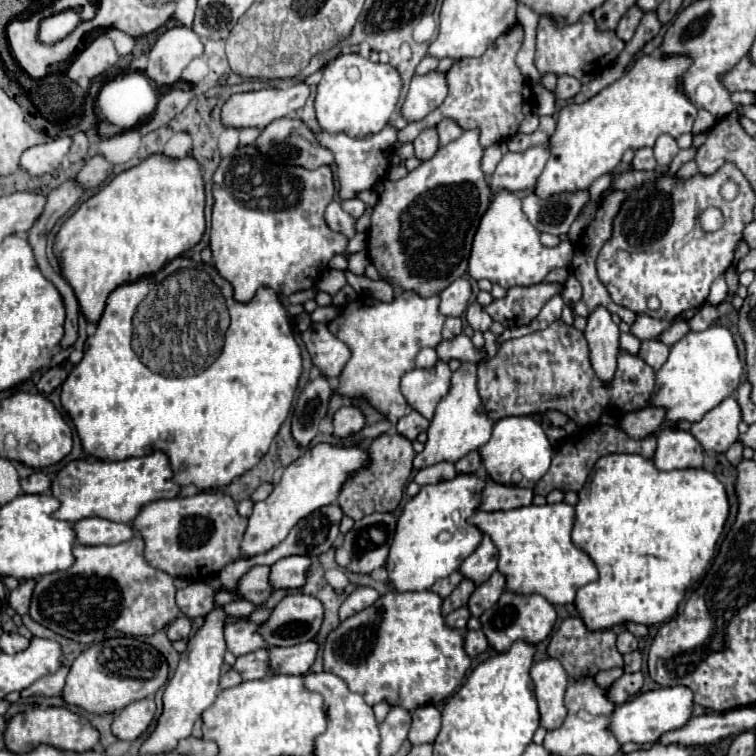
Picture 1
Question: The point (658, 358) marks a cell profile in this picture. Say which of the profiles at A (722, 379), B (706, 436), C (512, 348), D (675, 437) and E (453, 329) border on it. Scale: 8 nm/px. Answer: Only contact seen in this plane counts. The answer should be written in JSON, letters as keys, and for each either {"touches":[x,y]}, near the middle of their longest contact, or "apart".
{"A":{"touches":[666,360]},"B":"apart","C":{"touches":[646,362]},"D":"apart","E":"apart"}

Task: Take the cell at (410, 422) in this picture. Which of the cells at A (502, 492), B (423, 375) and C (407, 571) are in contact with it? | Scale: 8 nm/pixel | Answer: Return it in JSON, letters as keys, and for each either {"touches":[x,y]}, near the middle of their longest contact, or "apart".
{"A":"apart","B":{"touches":[420,413]},"C":"apart"}

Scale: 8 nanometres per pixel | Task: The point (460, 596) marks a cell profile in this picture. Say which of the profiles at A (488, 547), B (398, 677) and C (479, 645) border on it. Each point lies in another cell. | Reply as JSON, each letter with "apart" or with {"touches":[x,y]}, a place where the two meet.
{"A":{"touches":[470,579]},"B":{"touches":[441,608]},"C":"apart"}

